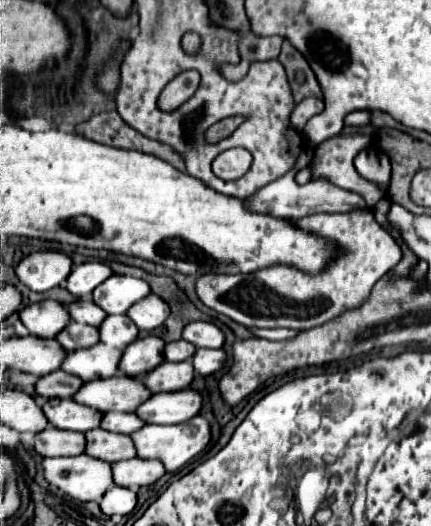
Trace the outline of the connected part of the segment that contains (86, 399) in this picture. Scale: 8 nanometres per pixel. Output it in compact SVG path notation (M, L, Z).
M114 375L108 379L84 383L74 399L82 405L106 411L136 411L146 399L150 399L150 389L144 387L140 377Z

